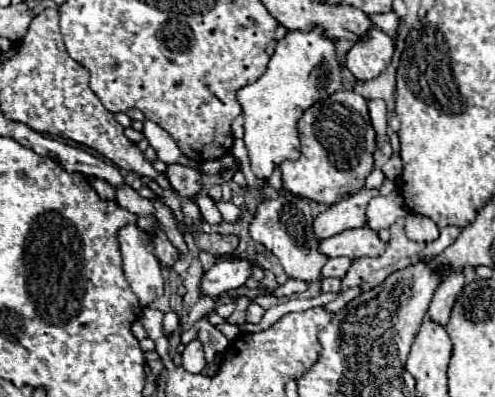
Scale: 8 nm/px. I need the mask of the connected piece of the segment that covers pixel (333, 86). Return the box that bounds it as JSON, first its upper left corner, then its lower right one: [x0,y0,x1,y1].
[237,29,343,179]

